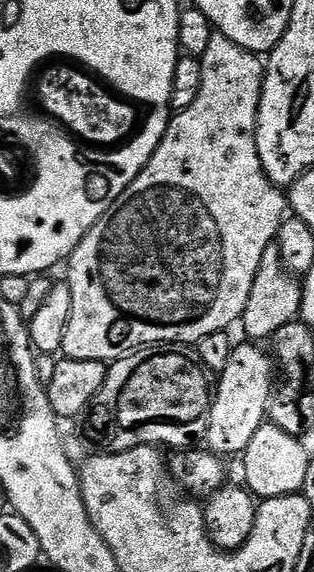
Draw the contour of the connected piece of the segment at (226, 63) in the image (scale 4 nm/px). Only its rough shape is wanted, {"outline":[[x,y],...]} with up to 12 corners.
{"outline":[[212,33],[201,92],[79,242],[62,353],[198,344],[289,210],[264,63]]}

